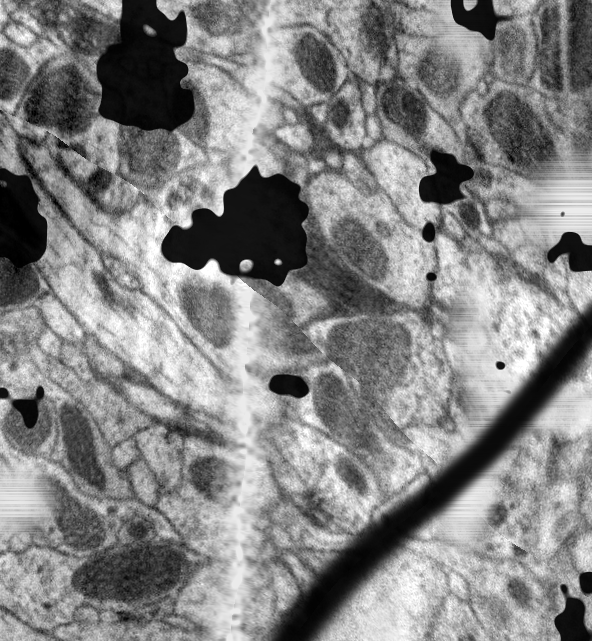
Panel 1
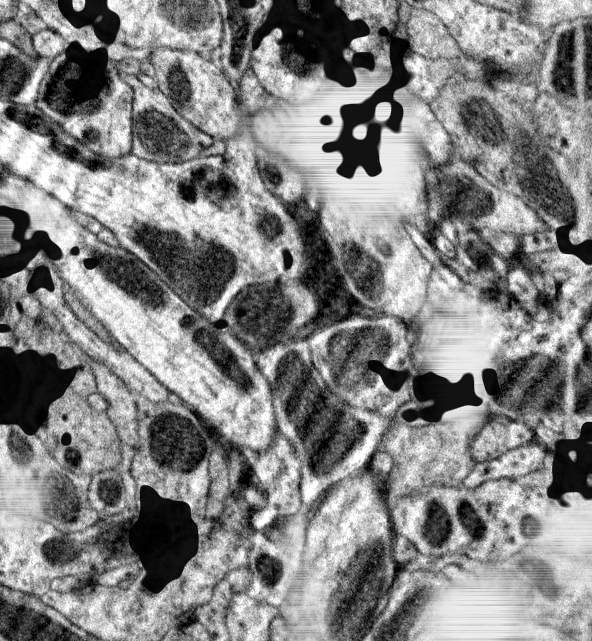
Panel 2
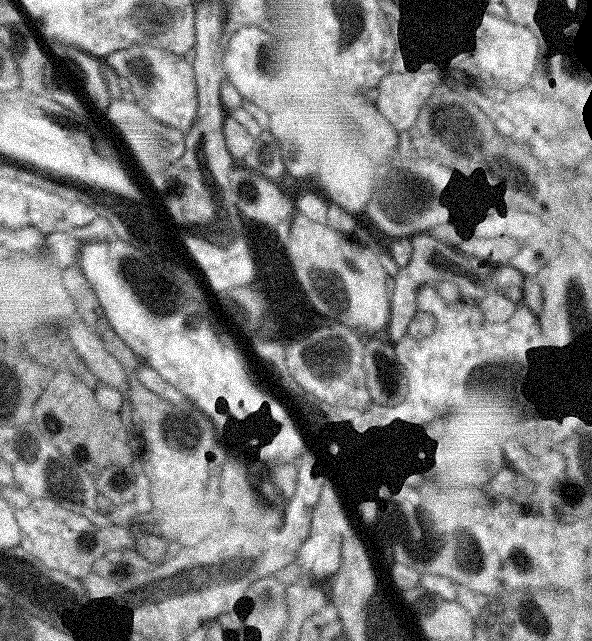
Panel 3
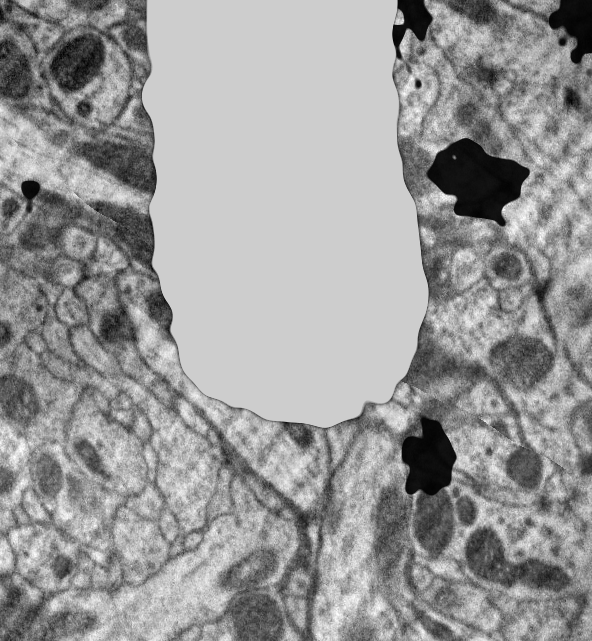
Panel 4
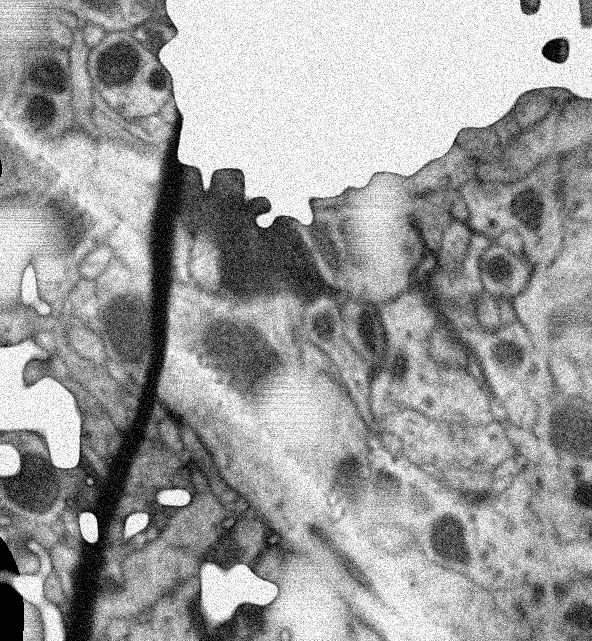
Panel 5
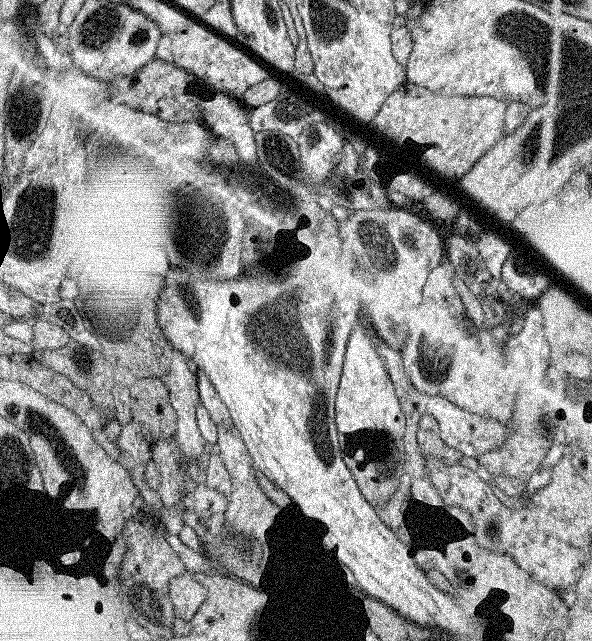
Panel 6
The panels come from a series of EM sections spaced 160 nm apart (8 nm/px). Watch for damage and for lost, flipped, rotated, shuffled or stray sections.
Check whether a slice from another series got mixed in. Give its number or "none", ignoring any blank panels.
none

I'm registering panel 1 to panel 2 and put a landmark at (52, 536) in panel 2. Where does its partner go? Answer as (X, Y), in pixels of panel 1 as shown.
(71, 567)

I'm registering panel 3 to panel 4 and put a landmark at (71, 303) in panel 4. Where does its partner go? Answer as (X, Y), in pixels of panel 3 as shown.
(62, 280)

